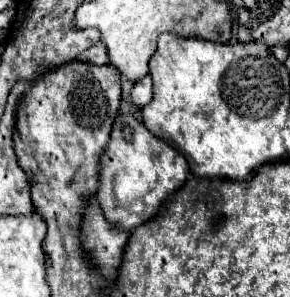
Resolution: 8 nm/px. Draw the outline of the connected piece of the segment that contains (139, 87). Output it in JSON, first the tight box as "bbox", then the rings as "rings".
{"bbox":[132,75,152,107],"rings":[[[146,75],[146,77],[142,77],[140,81],[134,83],[132,101],[134,101],[134,105],[138,105],[138,107],[144,107],[146,103],[152,101],[152,79],[150,79],[150,75]]]}

